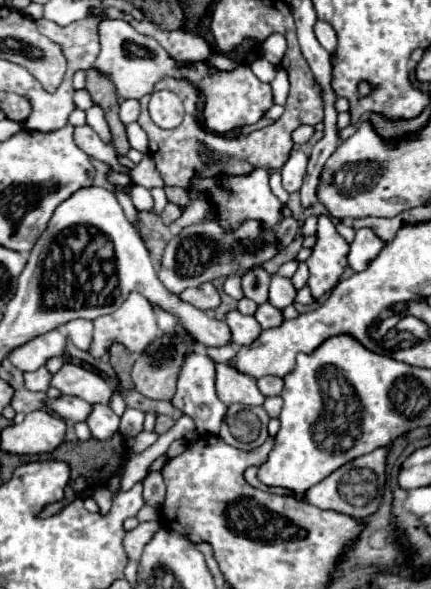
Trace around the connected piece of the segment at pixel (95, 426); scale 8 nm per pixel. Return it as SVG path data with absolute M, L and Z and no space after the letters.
M93 405L93 413L87 417L87 425L95 439L111 439L119 431L119 417L109 405Z

